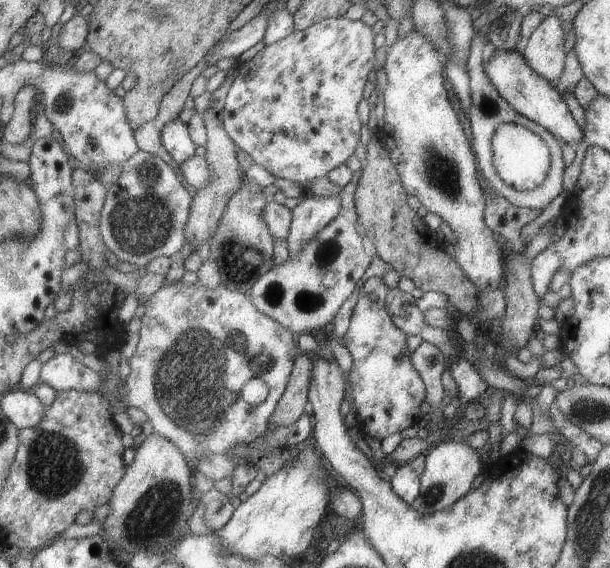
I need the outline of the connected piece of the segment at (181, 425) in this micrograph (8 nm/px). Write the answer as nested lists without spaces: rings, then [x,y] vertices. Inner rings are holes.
[[[181,280],[166,283],[160,290],[157,290],[154,294],[149,295],[147,298],[142,299],[142,305],[140,310],[141,328],[139,343],[136,351],[129,361],[131,372],[124,381],[124,396],[126,396],[126,407],[140,408],[146,416],[150,424],[153,426],[153,430],[160,436],[167,438],[170,442],[176,444],[180,449],[180,452],[186,456],[187,460],[192,465],[196,460],[200,460],[202,456],[206,454],[228,454],[230,448],[238,446],[238,444],[248,444],[264,436],[268,430],[270,430],[270,418],[272,412],[276,410],[278,400],[280,396],[284,394],[284,390],[287,387],[289,376],[294,368],[295,358],[299,355],[300,350],[297,344],[296,335],[292,334],[289,330],[286,330],[282,324],[278,324],[276,320],[266,316],[263,312],[260,312],[256,308],[255,304],[252,304],[251,298],[245,293],[238,291],[228,290],[224,285],[217,286],[216,288],[204,288],[198,283],[187,286]],[[252,378],[260,378],[268,384],[270,393],[262,404],[258,406],[251,406],[242,399],[242,387]]]

